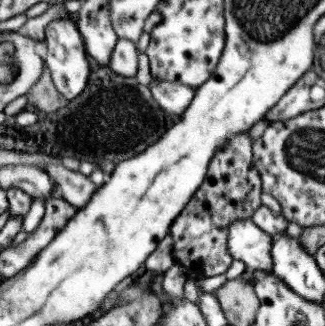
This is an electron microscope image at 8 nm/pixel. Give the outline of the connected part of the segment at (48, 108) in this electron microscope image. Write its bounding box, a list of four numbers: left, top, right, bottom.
[26,64,68,114]

